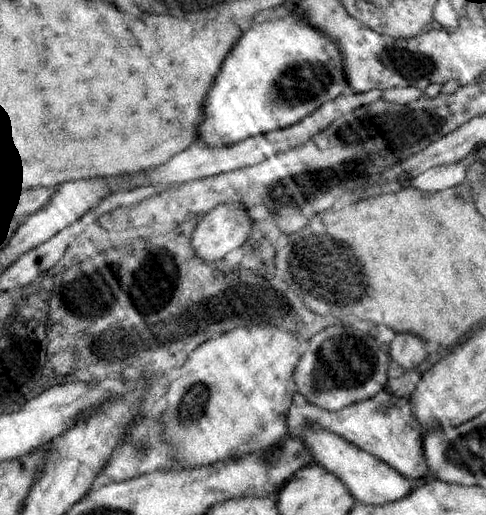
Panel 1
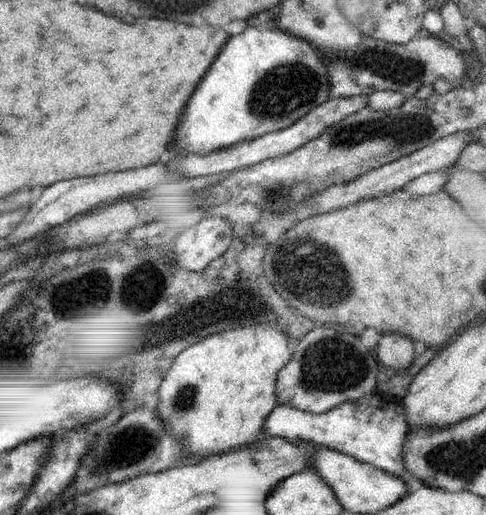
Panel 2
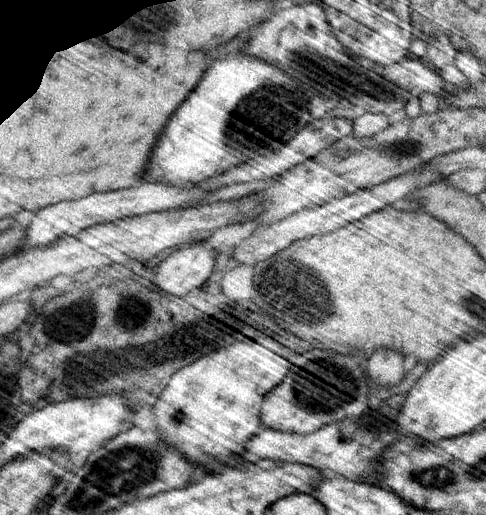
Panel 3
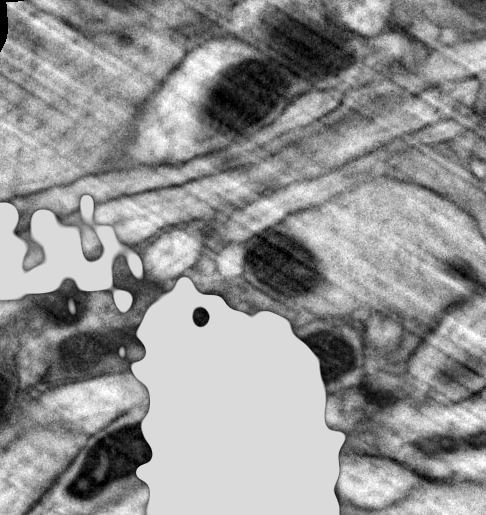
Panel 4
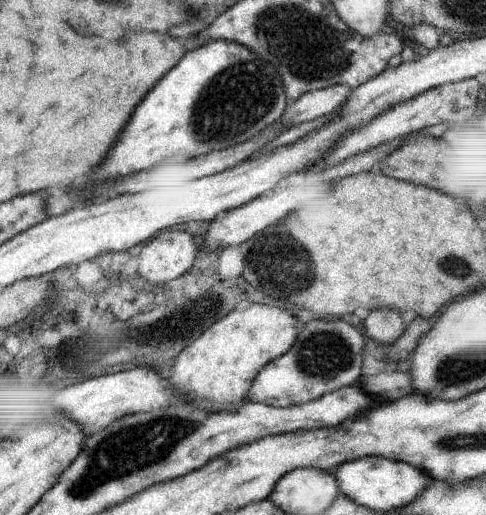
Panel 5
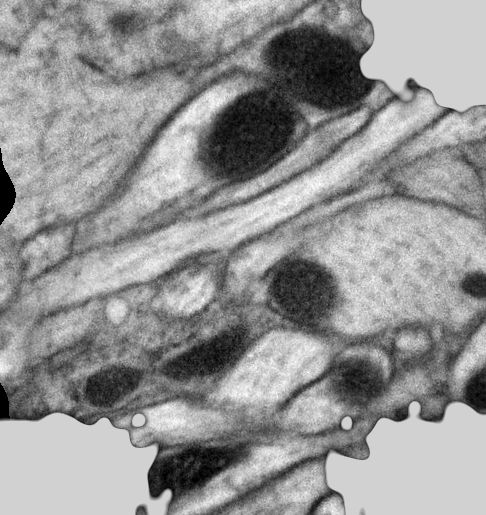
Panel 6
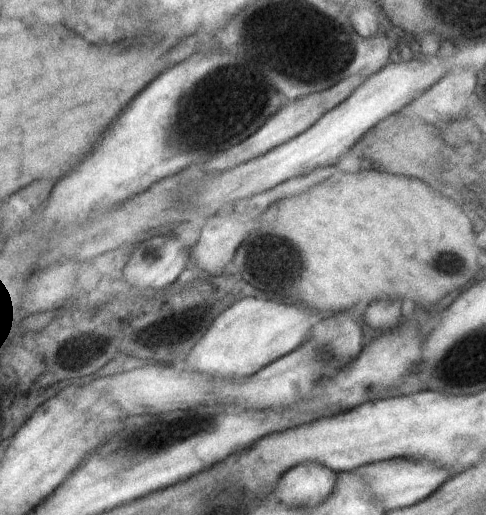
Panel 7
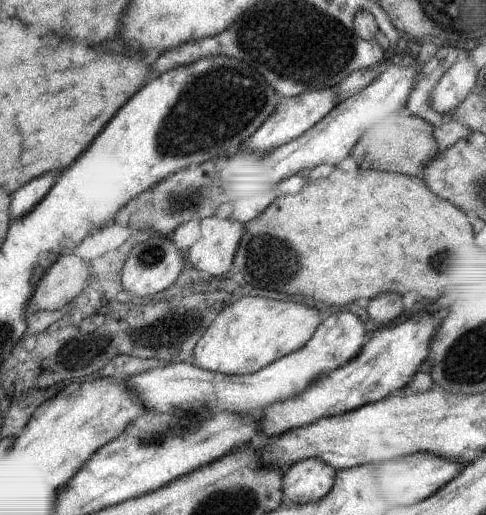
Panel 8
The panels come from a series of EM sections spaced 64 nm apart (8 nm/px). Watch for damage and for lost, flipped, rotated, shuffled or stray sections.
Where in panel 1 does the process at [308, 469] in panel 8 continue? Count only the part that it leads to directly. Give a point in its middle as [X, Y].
[312, 503]

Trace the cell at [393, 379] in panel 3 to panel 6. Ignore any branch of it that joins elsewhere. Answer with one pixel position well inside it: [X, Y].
[414, 342]

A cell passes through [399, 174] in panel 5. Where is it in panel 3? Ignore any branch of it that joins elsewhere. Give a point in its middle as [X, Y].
[464, 214]

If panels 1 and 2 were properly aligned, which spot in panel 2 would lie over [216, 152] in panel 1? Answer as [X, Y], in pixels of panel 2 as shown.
[205, 155]

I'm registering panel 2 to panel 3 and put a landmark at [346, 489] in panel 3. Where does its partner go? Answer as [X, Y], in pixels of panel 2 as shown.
[356, 467]

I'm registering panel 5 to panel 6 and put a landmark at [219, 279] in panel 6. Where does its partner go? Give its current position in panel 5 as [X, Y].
[192, 249]

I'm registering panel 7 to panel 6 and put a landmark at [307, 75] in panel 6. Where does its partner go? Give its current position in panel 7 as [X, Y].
[288, 48]

